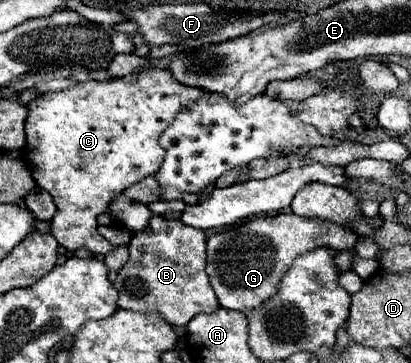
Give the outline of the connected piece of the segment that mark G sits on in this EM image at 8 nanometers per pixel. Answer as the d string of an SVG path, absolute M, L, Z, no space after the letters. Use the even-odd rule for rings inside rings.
M283 212L283 214L275 214L275 216L257 216L245 224L233 226L229 230L223 232L215 232L207 238L207 276L211 280L211 286L219 298L219 304L231 310L239 310L239 312L247 312L249 308L259 306L263 300L267 300L269 296L275 294L277 290L277 282L281 280L281 276L287 272L287 268L291 266L291 262L309 250L315 248L331 248L331 250L351 250L357 242L357 234L351 228L345 228L341 224L333 224L329 220L319 220L319 218L305 218L305 216L297 216L293 212Z

